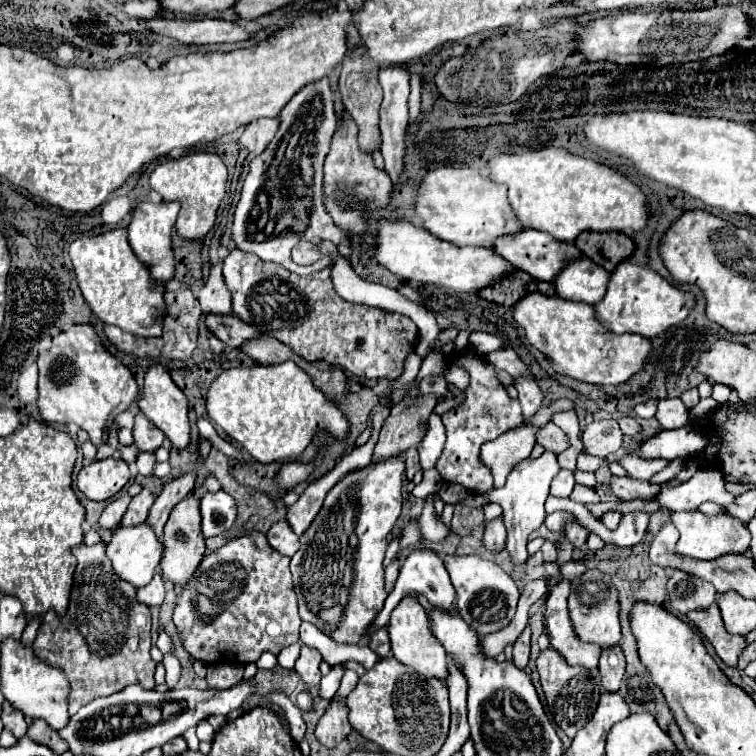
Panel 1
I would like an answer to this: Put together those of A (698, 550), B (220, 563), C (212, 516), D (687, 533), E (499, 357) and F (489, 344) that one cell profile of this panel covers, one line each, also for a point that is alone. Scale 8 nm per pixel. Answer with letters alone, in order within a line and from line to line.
A D
B
C
E
F

